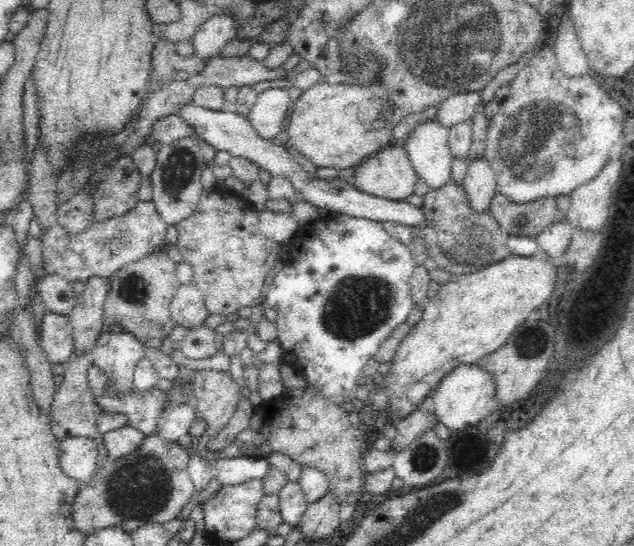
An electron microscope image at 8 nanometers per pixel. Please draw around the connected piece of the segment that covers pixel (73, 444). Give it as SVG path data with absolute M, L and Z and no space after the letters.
M66 437L59 445L58 460L62 471L78 482L88 482L96 472L99 450L91 437Z

